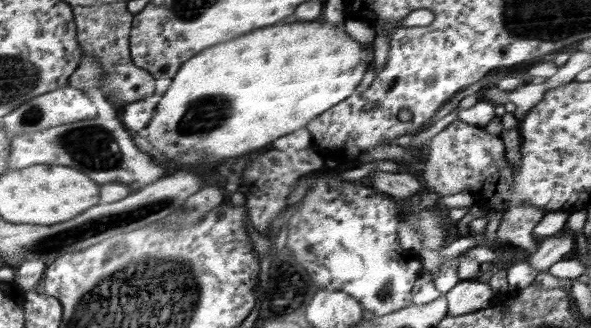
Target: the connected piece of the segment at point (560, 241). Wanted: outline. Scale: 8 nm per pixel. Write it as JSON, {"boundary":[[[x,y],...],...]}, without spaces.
{"boundary":[[[565,230],[564,235],[549,236],[542,238],[536,245],[535,251],[527,256],[528,262],[537,271],[548,271],[548,269],[562,257],[575,248],[575,236],[572,230]]]}

